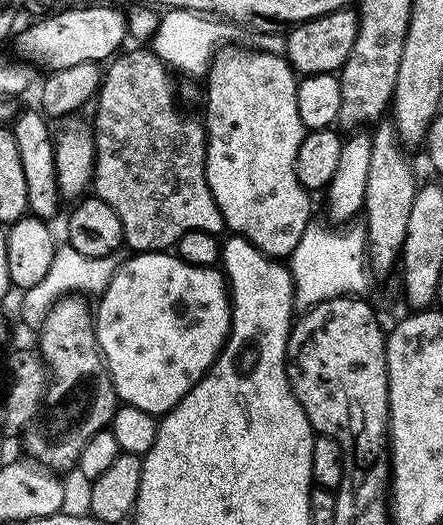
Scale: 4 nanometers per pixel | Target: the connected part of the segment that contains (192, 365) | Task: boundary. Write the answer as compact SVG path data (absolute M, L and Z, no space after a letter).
M166 251L141 252L132 255L130 258L132 260L127 260L124 264L120 263L116 267L115 277L111 279L107 289L98 297L99 308L97 304L93 312L95 317L95 333L97 334L99 348L103 351L103 360L107 364L111 381L115 387L116 397L122 403L129 406L137 406L137 410L145 410L151 416L162 418L170 412L173 406L177 406L177 402L181 402L181 398L185 398L185 394L189 394L189 390L193 390L195 383L211 369L211 364L218 358L219 351L226 344L228 336L231 335L231 298L229 295L229 285L218 267L198 268L180 260L178 255L168 254Z

